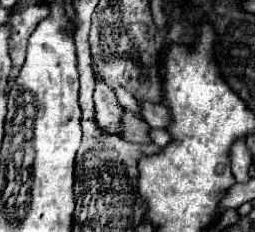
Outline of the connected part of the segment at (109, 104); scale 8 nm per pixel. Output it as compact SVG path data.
M95 79L95 117L101 127L105 127L109 133L117 133L117 125L121 119L121 109L115 99L113 89L107 83L101 83L101 79Z

